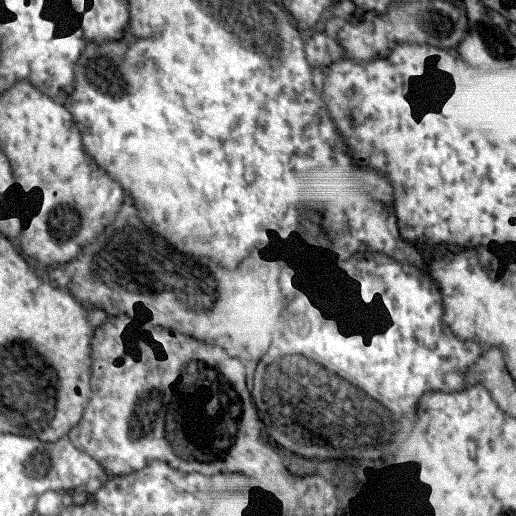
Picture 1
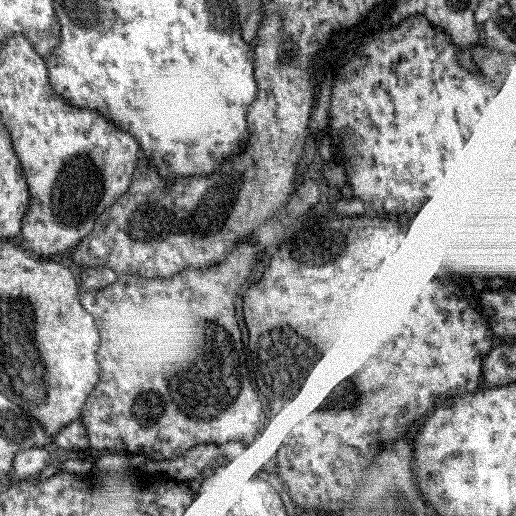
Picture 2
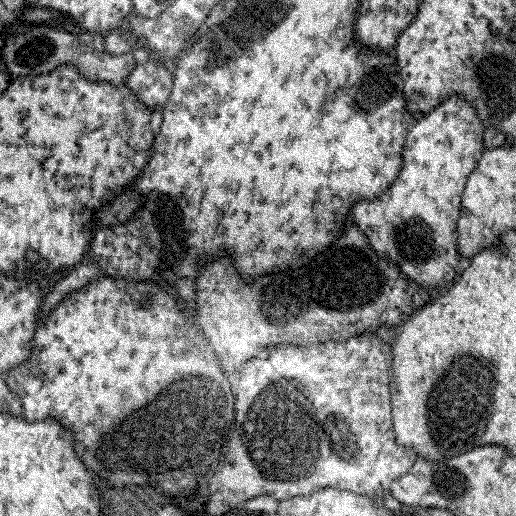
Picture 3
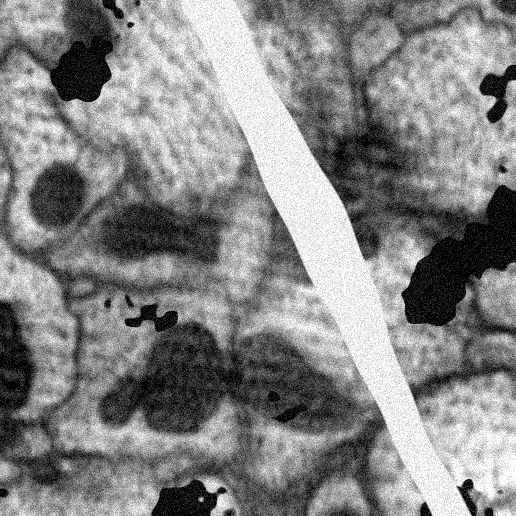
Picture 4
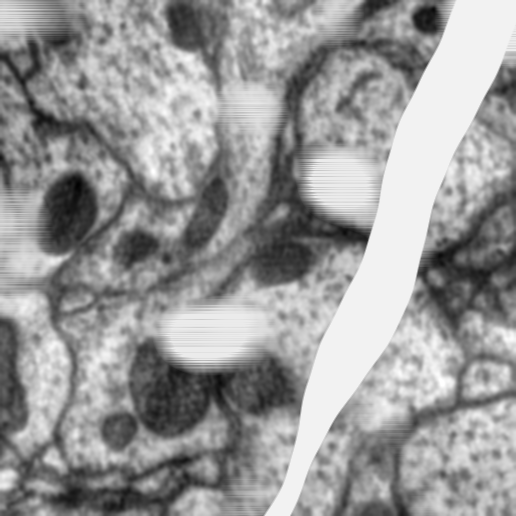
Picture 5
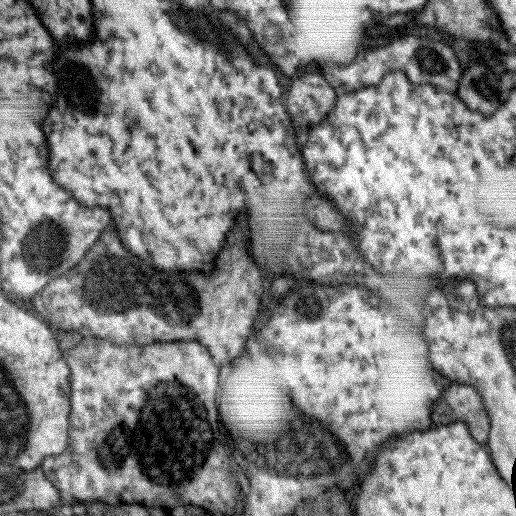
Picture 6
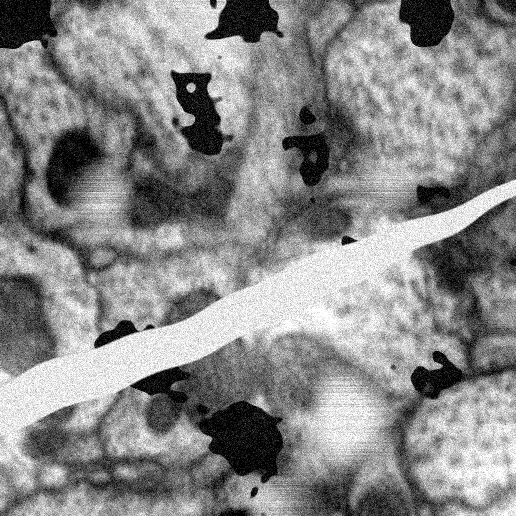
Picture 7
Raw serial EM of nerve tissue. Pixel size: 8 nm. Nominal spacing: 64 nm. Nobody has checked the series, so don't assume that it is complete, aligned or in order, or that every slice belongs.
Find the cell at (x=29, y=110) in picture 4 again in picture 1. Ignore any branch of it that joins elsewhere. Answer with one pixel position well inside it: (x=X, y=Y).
(x=68, y=201)

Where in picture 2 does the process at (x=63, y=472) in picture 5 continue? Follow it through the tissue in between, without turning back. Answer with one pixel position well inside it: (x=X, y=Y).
(x=74, y=438)

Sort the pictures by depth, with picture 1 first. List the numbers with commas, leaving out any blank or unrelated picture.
1, 3, 6, 4, 7, 2, 5

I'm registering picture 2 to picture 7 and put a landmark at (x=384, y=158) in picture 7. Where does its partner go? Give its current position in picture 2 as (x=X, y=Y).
(x=385, y=179)

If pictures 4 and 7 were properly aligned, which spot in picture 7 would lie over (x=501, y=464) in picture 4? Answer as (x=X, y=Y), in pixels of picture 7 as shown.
(x=512, y=452)

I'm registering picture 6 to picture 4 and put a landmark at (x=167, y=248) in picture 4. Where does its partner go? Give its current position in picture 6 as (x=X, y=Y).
(x=148, y=300)

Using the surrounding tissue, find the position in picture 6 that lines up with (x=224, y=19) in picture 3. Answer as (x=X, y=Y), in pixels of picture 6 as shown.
(x=234, y=25)

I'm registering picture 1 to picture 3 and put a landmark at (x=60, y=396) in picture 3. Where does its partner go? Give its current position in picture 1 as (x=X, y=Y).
(x=422, y=369)

